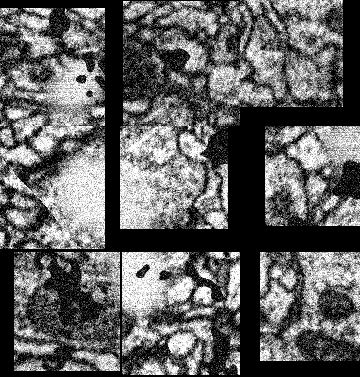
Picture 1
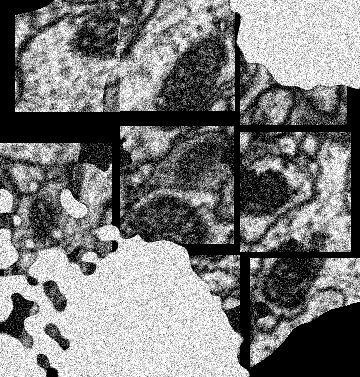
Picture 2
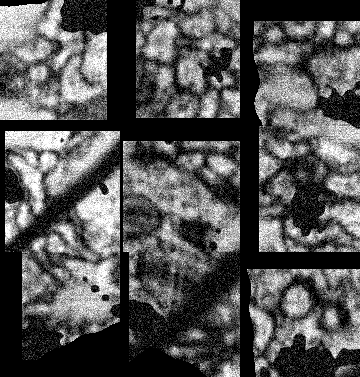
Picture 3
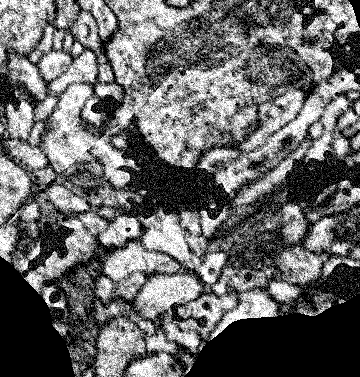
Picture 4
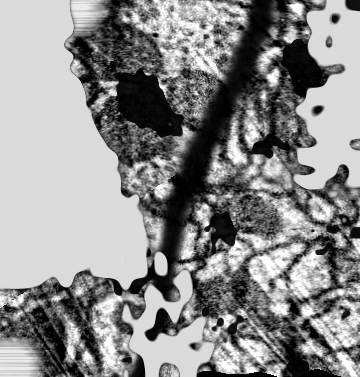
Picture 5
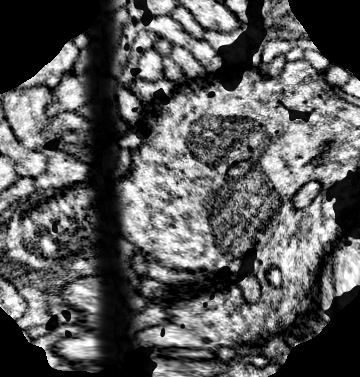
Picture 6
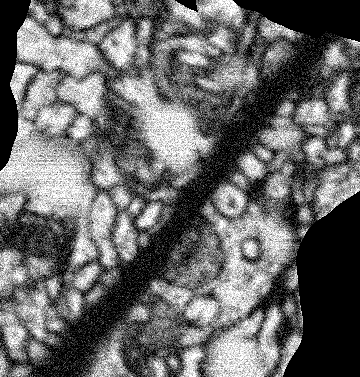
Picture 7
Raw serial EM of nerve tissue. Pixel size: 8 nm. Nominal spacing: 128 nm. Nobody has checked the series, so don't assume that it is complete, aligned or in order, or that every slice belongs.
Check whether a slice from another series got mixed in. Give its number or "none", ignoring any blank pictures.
2

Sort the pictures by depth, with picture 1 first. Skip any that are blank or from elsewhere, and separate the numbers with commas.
1, 4, 5, 7, 6, 3

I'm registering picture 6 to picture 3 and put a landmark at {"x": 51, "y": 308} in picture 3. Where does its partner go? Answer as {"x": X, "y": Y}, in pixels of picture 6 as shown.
{"x": 162, "y": 372}

